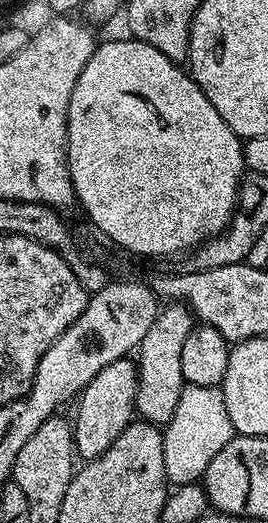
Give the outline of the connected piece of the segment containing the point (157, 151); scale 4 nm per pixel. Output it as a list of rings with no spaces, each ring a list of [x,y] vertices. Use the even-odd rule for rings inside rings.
[[[125,37],[114,39],[111,43],[99,42],[95,46],[88,65],[84,65],[84,73],[80,73],[80,81],[76,81],[76,89],[72,89],[70,108],[66,118],[66,158],[70,164],[70,180],[74,186],[77,202],[82,203],[86,215],[115,243],[134,255],[170,255],[178,257],[189,253],[195,247],[205,243],[214,235],[220,234],[230,226],[230,218],[234,216],[234,206],[238,204],[238,188],[247,170],[243,153],[243,140],[216,113],[216,105],[204,97],[198,82],[189,70],[172,62],[160,49],[152,49],[152,45],[142,43],[139,39]]]

